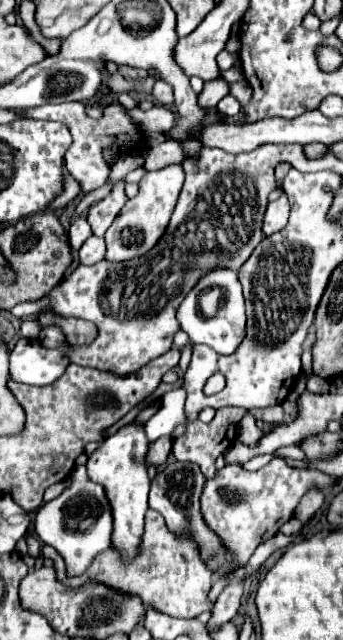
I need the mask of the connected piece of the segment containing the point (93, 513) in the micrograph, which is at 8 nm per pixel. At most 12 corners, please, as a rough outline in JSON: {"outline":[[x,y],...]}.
{"outline":[[72,469],[72,485],[34,521],[68,577],[110,547],[104,489]]}

